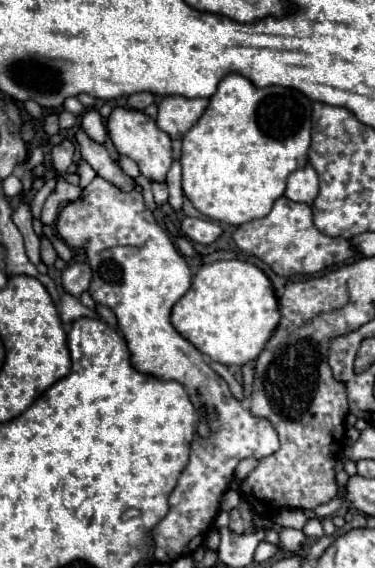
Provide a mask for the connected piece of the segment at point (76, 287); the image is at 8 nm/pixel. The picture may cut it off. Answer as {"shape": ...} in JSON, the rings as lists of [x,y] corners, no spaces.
{"shape":[[[73,263],[71,267],[67,267],[61,275],[61,281],[63,281],[63,287],[67,293],[79,297],[83,291],[87,291],[89,283],[91,283],[91,267],[89,263]]]}

